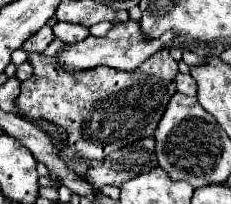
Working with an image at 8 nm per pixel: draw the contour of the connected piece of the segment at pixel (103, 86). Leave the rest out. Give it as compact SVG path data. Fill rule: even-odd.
M166 49L154 53L134 71L94 67L80 73L66 73L58 65L58 55L48 57L44 53L30 53L28 61L34 73L20 85L16 99L18 115L34 125L54 123L64 133L64 139L54 137L54 143L62 151L72 149L78 157L90 161L102 161L124 145L152 137L170 97L176 93L174 77L178 65Z

